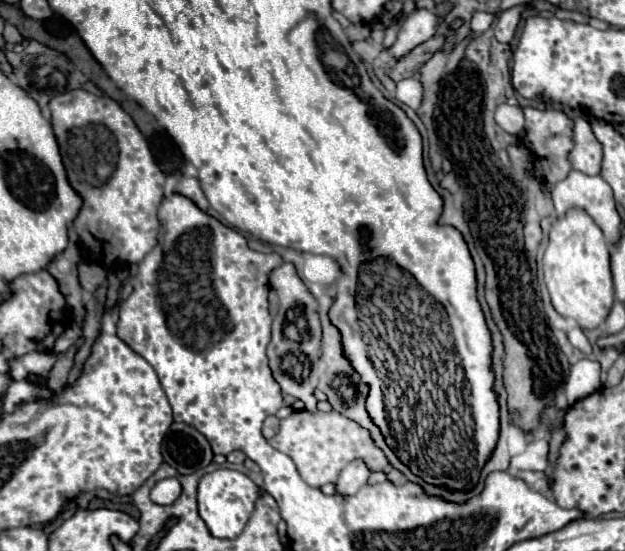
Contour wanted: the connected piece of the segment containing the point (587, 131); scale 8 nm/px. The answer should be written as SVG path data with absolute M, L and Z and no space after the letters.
M573 118L573 148L569 152L569 162L575 170L585 174L599 174L601 170L601 144L597 144L587 118Z

